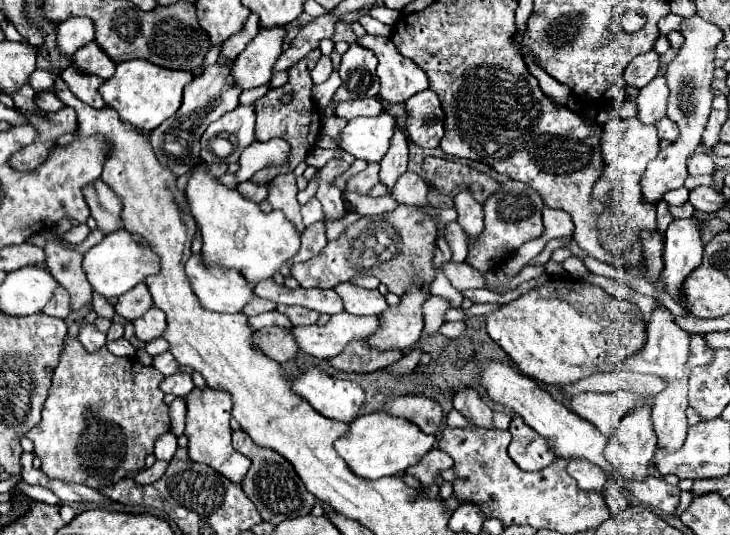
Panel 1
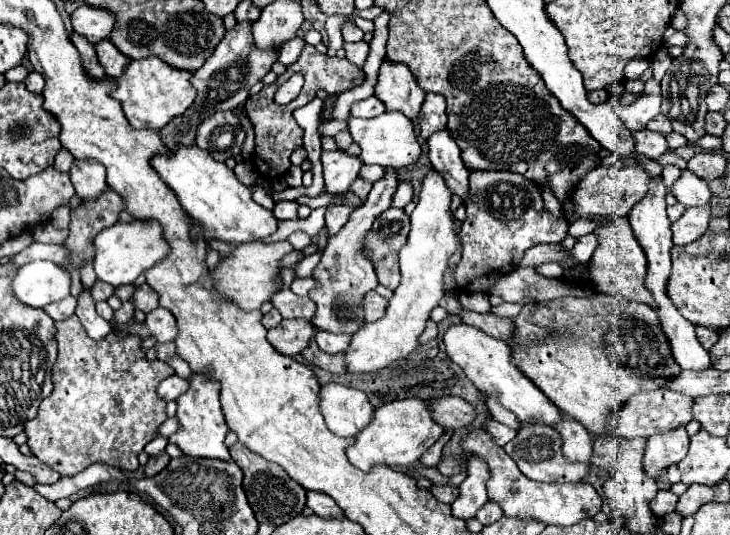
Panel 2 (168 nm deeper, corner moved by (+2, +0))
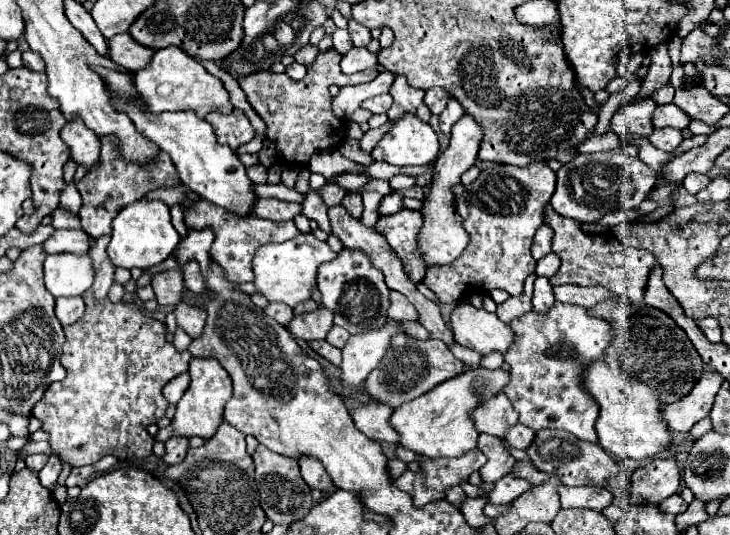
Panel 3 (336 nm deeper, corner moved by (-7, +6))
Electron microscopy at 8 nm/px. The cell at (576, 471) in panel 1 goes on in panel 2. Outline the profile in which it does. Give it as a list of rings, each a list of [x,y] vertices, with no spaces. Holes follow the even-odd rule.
[[[562,417],[554,429],[560,433],[564,445],[564,455],[568,461],[590,461],[592,455],[592,435],[584,429],[584,425],[572,417]]]

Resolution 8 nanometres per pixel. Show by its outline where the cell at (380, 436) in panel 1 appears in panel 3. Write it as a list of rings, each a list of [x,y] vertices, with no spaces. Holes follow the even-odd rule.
[[[483,367],[469,369],[445,383],[439,383],[425,395],[399,405],[393,411],[389,423],[399,433],[399,445],[409,451],[425,455],[429,459],[459,457],[461,453],[477,445],[479,433],[475,431],[473,421],[469,419],[471,409],[491,399],[493,395],[501,393],[507,383],[509,383],[509,373],[501,369],[495,369],[495,371],[489,371]]]

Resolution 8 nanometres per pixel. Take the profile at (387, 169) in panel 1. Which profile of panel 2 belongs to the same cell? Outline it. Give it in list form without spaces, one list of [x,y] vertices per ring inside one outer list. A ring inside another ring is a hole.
[[[386,169],[386,177],[376,181],[372,191],[368,193],[368,199],[362,207],[358,207],[356,211],[350,213],[350,221],[334,235],[328,239],[328,245],[324,249],[322,261],[316,265],[316,269],[312,271],[312,279],[318,281],[318,287],[314,287],[308,297],[316,303],[316,313],[312,317],[312,323],[322,329],[322,331],[346,331],[346,333],[356,333],[366,321],[362,319],[362,295],[366,295],[366,291],[374,290],[378,285],[376,273],[372,263],[366,259],[364,251],[362,251],[362,241],[364,235],[370,231],[374,219],[390,209],[390,201],[392,195],[396,191],[396,171]]]

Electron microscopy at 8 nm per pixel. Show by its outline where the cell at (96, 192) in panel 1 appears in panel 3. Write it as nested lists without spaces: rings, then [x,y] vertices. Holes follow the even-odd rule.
[[[81,121],[67,123],[61,133],[63,141],[71,149],[71,159],[77,165],[83,165],[87,171],[93,171],[101,163],[101,141],[87,129]]]

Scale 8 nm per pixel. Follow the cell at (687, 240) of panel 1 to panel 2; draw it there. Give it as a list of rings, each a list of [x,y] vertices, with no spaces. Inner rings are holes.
[[[710,205],[686,209],[684,215],[676,223],[672,223],[674,243],[686,245],[700,239],[702,233],[708,229],[708,221],[710,221]]]

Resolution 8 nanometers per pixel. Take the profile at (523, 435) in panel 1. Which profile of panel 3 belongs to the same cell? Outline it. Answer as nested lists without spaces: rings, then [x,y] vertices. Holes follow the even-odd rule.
[[[559,429],[537,431],[533,443],[525,449],[525,453],[529,455],[531,463],[539,471],[559,475],[561,483],[565,483],[565,485],[599,485],[599,487],[603,487],[609,477],[615,477],[621,471],[619,465],[613,461],[613,457],[605,453],[605,449],[601,449],[595,443],[585,443],[585,441],[577,439],[575,435],[571,435],[567,431],[559,431]]]

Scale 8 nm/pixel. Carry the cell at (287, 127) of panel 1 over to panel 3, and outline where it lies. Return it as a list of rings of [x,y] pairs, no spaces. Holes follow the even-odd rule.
[[[333,47],[319,53],[311,65],[307,65],[307,75],[301,81],[293,81],[285,73],[253,73],[251,77],[241,77],[239,85],[247,95],[251,107],[267,123],[267,139],[275,143],[279,161],[287,165],[307,165],[309,157],[317,149],[329,149],[341,143],[345,137],[347,123],[331,113],[331,85],[361,85],[377,77],[377,69],[365,69],[355,75],[345,75],[339,67],[341,53]]]

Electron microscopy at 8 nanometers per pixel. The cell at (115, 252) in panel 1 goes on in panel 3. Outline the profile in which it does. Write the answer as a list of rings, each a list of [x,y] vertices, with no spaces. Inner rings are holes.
[[[135,201],[127,205],[111,223],[111,243],[107,247],[107,255],[115,267],[125,269],[149,269],[161,261],[165,261],[171,255],[171,249],[175,249],[175,241],[179,241],[179,233],[171,225],[169,207],[163,201]]]

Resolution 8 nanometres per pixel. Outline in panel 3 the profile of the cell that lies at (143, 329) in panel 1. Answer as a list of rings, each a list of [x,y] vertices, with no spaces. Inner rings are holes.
[[[179,301],[173,309],[175,317],[177,317],[177,327],[183,329],[187,335],[191,337],[199,337],[199,333],[203,331],[203,325],[205,325],[205,313],[203,309],[197,309],[197,307],[191,307],[183,301]]]

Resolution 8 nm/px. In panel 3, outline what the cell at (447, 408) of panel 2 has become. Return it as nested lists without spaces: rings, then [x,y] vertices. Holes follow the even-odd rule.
[[[497,393],[489,401],[475,407],[471,411],[471,419],[479,433],[505,437],[507,427],[517,423],[517,413],[515,413],[511,401],[503,393]]]

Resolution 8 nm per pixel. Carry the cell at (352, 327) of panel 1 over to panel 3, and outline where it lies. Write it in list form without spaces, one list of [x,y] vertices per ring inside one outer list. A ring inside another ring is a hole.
[[[333,327],[329,333],[327,333],[327,341],[333,345],[333,347],[345,347],[345,343],[347,343],[347,339],[349,339],[351,335],[349,335],[349,331],[347,329],[343,329],[343,327]]]

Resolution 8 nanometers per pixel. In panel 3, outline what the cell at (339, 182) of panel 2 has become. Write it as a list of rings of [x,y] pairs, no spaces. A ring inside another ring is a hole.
[[[387,121],[383,127],[379,127],[379,129],[369,129],[367,133],[365,133],[365,137],[359,141],[359,147],[361,147],[361,151],[365,151],[365,153],[371,153],[371,149],[377,145],[377,141],[379,141],[379,137],[387,131],[387,127],[389,127],[389,123],[391,121]]]

